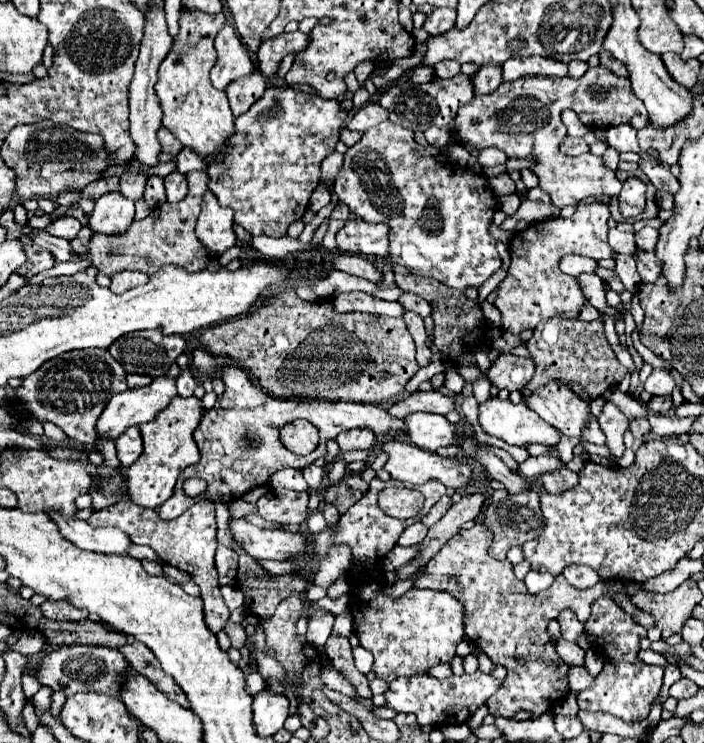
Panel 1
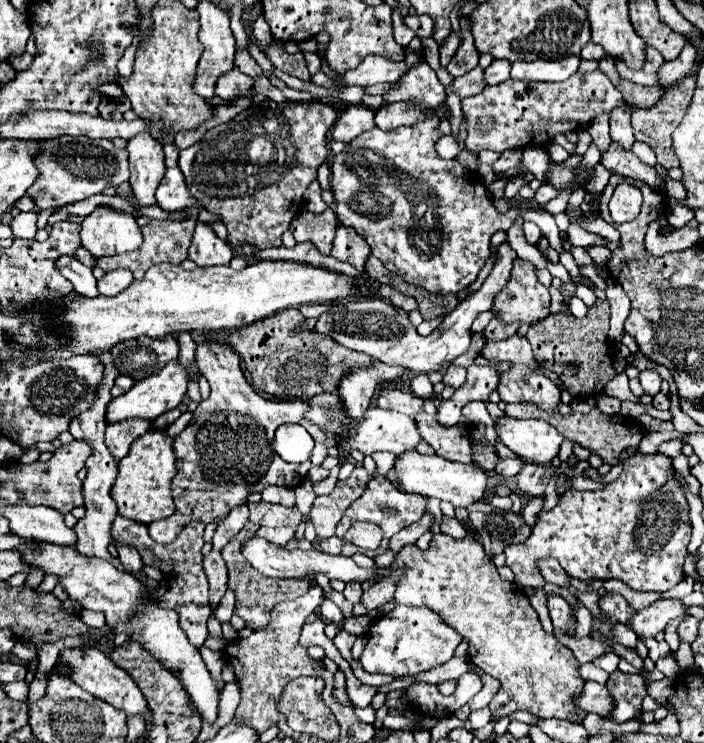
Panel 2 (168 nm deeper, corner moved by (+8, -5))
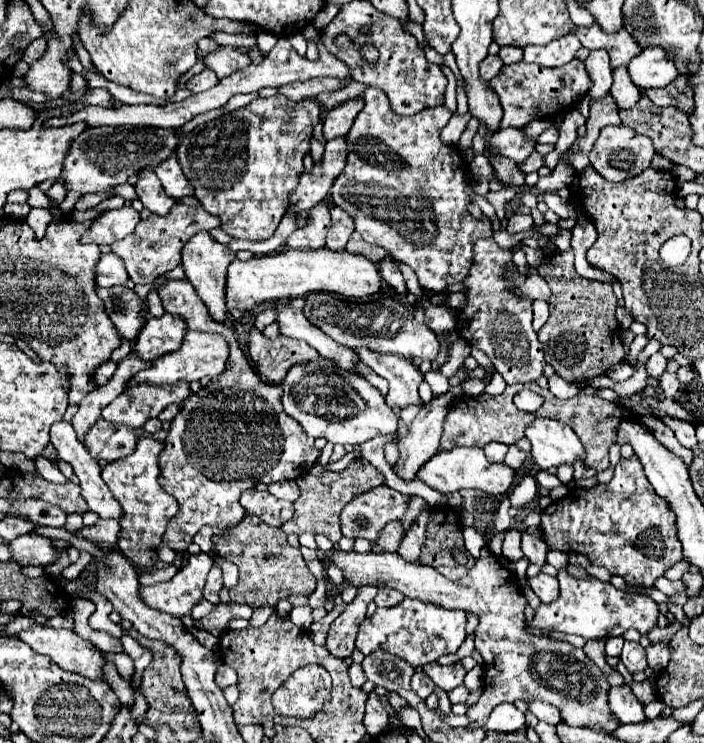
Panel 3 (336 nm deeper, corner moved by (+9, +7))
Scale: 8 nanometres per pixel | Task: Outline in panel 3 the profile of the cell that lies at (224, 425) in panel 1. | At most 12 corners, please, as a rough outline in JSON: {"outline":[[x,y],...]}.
{"outline":[[187,280],[157,292],[233,344],[159,454],[179,502],[163,542],[243,520],[243,490],[297,480],[319,450]]}

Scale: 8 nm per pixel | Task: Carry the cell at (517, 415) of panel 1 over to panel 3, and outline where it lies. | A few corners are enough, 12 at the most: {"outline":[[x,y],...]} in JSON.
{"outline":[[559,420],[525,428],[541,470],[585,464],[577,434]]}

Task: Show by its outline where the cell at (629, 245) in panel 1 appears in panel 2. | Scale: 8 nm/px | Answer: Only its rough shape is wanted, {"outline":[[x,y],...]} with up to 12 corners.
{"outline":[[574,224],[568,228],[572,246],[606,246],[606,238]]}

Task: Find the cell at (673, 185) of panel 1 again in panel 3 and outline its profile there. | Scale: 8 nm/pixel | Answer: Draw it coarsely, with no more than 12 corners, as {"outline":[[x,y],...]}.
{"outline":[[605,126],[589,152],[609,182],[639,176],[655,156],[651,140]]}

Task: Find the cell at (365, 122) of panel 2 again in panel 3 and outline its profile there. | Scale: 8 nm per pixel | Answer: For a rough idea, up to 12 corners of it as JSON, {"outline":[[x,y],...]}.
{"outline":[[361,98],[331,108],[323,138],[345,136],[363,108]]}

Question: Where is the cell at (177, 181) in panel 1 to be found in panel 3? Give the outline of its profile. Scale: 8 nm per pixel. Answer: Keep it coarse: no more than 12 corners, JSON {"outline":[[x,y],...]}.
{"outline":[[177,156],[155,168],[167,196],[179,200],[193,196]]}

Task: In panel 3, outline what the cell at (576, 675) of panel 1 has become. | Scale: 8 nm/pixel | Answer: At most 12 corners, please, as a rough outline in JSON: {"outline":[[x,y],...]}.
{"outline":[[613,686],[609,708],[623,722],[645,722],[629,686]]}

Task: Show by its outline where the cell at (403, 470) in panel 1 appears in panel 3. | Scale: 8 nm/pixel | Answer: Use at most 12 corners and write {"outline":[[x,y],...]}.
{"outline":[[481,448],[439,452],[417,478],[443,494],[479,488],[499,496],[517,470]]}

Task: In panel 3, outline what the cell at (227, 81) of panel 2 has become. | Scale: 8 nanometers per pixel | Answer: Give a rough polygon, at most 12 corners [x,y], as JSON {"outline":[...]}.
{"outline":[[219,46],[203,62],[217,78],[251,64],[235,46]]}

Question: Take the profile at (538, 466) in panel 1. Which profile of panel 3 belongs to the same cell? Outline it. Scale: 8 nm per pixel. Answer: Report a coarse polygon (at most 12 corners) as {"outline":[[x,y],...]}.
{"outline":[[499,442],[483,446],[491,462],[503,462],[507,446]]}

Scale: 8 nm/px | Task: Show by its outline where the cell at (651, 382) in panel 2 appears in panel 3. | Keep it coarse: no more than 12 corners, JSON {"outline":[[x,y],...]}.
{"outline":[[661,352],[647,360],[647,374],[661,376],[667,358]]}

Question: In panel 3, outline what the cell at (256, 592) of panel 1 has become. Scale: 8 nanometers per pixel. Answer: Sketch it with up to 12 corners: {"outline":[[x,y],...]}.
{"outline":[[245,516],[213,534],[239,566],[233,602],[275,606],[315,590],[281,528]]}

